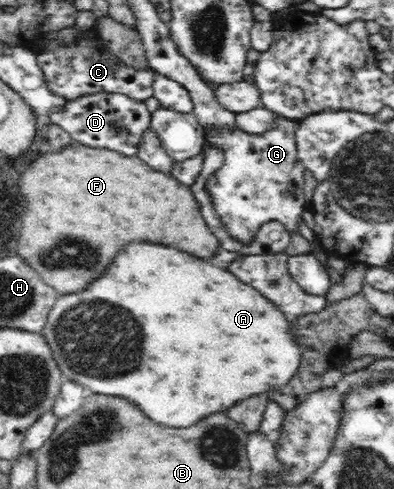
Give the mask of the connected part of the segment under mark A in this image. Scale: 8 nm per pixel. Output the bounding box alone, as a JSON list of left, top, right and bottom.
[42,242,302,428]

